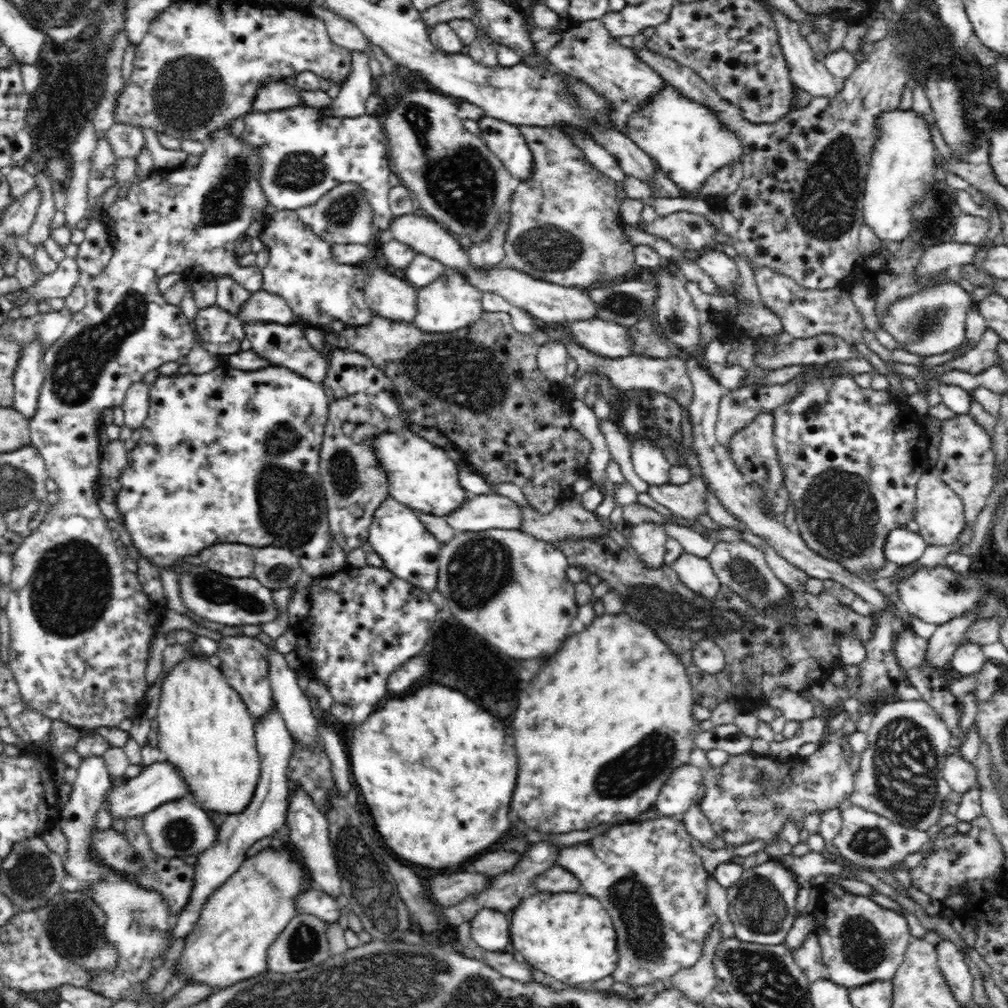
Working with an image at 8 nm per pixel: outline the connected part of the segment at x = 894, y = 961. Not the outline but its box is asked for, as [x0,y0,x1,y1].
[811,879,912,989]

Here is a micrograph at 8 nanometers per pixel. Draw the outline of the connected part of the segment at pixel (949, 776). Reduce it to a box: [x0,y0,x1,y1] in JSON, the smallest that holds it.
[943,748,978,793]

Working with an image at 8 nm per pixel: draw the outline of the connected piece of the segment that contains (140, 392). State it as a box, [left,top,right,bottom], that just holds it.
[121,383,150,431]

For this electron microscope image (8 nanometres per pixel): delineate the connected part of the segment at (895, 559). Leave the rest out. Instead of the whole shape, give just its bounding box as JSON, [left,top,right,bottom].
[884,528,926,566]

